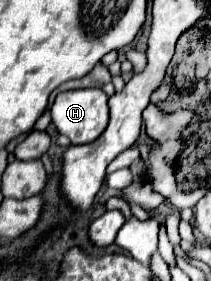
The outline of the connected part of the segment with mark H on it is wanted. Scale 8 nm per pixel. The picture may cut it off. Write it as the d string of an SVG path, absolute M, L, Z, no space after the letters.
M84 88L84 90L68 90L60 92L50 108L52 124L60 134L68 136L72 144L86 144L96 140L108 124L108 96L102 88Z

